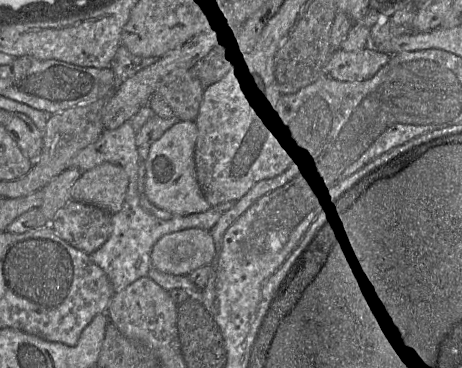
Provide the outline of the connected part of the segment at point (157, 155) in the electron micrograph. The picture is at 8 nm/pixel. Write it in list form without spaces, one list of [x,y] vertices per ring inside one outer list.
[[[178,121],[150,148],[145,161],[145,194],[148,200],[174,216],[206,212],[211,205],[205,199],[196,175],[195,146],[197,127],[195,121]]]

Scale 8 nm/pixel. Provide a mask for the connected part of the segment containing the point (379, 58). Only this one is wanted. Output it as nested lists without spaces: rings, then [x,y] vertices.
[[[371,48],[347,52],[338,49],[326,66],[326,76],[339,81],[363,81],[372,78],[390,59],[389,54]]]

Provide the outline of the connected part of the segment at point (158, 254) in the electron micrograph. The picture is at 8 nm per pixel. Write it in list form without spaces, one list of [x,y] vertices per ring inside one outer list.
[[[189,228],[161,237],[151,252],[152,268],[174,276],[187,276],[194,270],[212,266],[215,245],[209,231]]]

